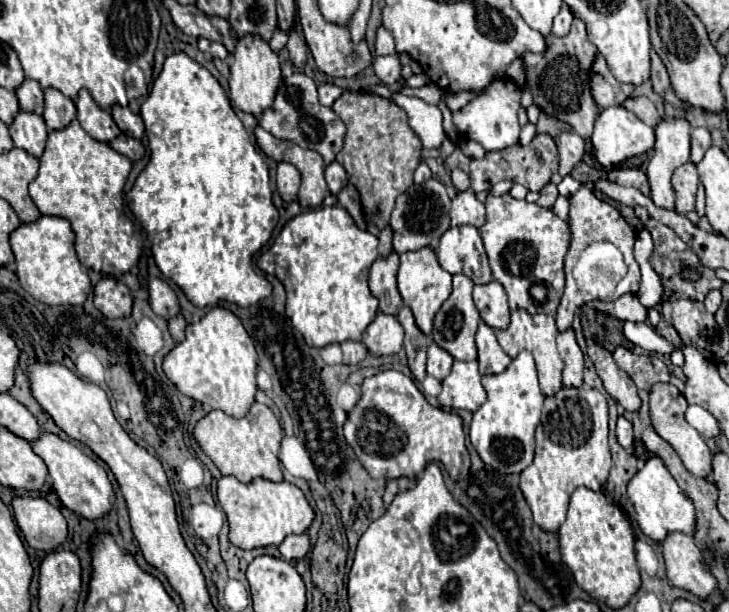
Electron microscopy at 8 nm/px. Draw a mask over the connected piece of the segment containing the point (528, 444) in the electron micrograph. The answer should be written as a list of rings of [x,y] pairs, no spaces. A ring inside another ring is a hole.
[[[519,352],[505,372],[499,376],[483,376],[481,382],[487,390],[487,402],[473,414],[469,430],[471,444],[485,464],[503,474],[519,474],[533,462],[535,428],[539,424],[545,400],[537,382],[535,360],[529,352]]]

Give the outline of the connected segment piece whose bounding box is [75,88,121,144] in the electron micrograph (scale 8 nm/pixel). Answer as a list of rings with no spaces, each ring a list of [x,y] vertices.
[[[85,88],[79,92],[75,106],[77,106],[77,120],[79,120],[81,128],[83,128],[91,138],[109,144],[115,136],[121,134],[121,130],[119,130],[117,124],[113,122],[111,114],[109,114],[107,110],[101,110]]]

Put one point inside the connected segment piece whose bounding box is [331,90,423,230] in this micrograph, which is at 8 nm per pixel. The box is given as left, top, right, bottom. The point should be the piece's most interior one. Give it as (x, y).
(380, 152)

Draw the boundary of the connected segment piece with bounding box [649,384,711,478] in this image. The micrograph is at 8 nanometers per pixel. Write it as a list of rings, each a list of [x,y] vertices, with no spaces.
[[[655,384],[651,390],[651,422],[655,432],[667,440],[673,450],[681,456],[685,468],[693,474],[693,476],[701,476],[707,478],[711,474],[711,460],[709,460],[709,446],[705,444],[705,440],[699,436],[699,432],[695,428],[691,428],[685,420],[685,410],[687,410],[687,400],[685,396],[673,386],[673,384]]]

